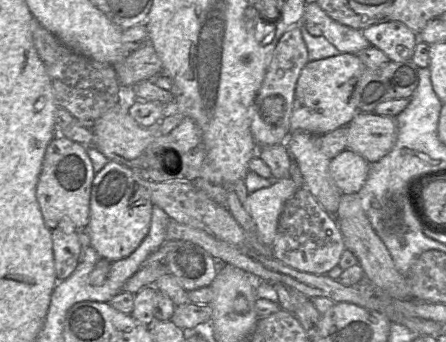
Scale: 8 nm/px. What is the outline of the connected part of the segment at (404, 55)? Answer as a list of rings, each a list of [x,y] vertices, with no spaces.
[[[384,20],[364,29],[362,35],[367,41],[385,53],[390,61],[405,62],[412,60],[419,36],[404,23]]]

